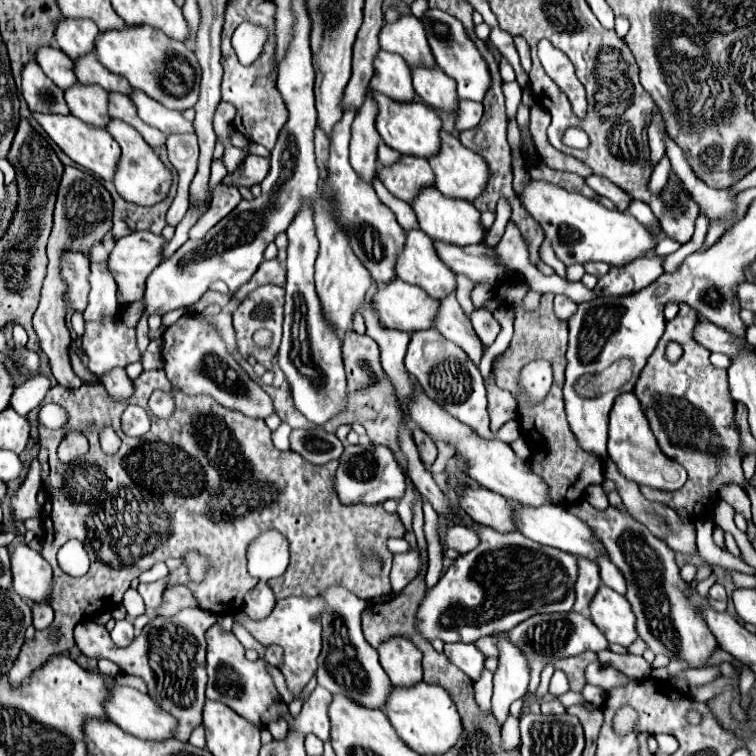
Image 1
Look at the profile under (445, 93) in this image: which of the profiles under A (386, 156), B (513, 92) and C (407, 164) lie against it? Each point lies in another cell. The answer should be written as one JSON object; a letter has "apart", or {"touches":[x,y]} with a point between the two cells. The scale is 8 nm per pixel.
{"A":"apart","B":"apart","C":"apart"}

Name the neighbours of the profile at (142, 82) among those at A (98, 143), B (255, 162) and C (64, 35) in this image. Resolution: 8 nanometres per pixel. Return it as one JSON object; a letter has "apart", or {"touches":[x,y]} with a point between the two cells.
{"A":"apart","B":"apart","C":{"touches":[94,41]}}

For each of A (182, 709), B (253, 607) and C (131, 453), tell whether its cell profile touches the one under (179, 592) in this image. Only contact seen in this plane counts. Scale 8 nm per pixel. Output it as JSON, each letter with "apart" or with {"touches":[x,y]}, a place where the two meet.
{"A":{"touches":[176,612]},"B":"apart","C":{"touches":[187,588]}}

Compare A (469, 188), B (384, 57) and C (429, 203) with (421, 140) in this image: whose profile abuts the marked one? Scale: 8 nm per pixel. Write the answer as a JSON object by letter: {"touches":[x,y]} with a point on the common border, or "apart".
{"A":{"touches":[439,144]},"B":{"touches":[392,98]},"C":"apart"}

